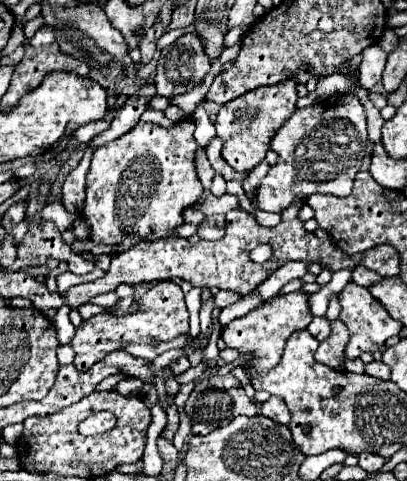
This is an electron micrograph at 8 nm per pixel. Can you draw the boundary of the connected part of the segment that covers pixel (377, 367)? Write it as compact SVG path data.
M373 361L373 363L369 363L367 367L365 367L365 373L367 375L373 375L373 377L377 377L377 379L391 379L391 369L383 363L383 361Z

